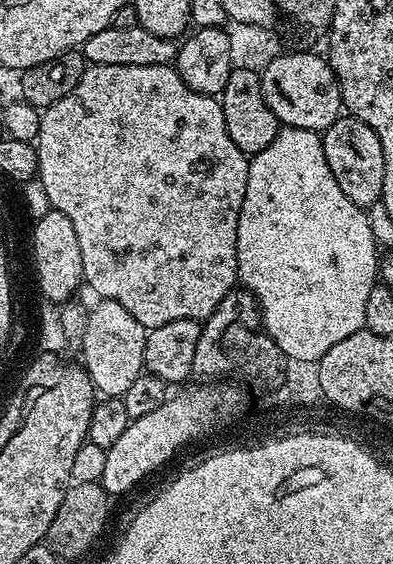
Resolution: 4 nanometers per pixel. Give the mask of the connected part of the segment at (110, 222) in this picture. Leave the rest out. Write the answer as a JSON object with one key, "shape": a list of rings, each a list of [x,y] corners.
{"shape":[[[90,65],[84,71],[84,75],[80,75],[80,83],[76,83],[76,87],[72,87],[72,91],[68,91],[68,95],[64,95],[64,99],[60,99],[56,103],[52,103],[46,109],[41,110],[39,119],[39,133],[36,138],[36,148],[38,152],[38,172],[37,180],[42,182],[44,191],[48,191],[48,199],[50,207],[56,211],[60,211],[60,215],[68,215],[68,220],[72,222],[72,228],[76,230],[76,240],[80,242],[80,259],[82,260],[82,280],[97,296],[103,301],[115,301],[120,303],[120,307],[124,307],[124,311],[128,311],[128,315],[132,315],[132,319],[136,319],[136,323],[140,323],[146,330],[155,329],[156,327],[164,327],[164,323],[172,323],[176,319],[192,319],[201,322],[203,319],[212,315],[212,311],[216,311],[216,307],[224,299],[224,295],[228,295],[231,289],[235,288],[238,281],[238,252],[236,251],[236,235],[238,234],[238,220],[240,219],[240,211],[244,203],[244,191],[248,183],[248,167],[250,162],[247,154],[242,152],[240,147],[236,147],[236,143],[232,143],[232,135],[228,135],[228,127],[224,123],[224,111],[222,110],[222,102],[218,97],[209,97],[203,93],[192,91],[192,87],[188,87],[188,83],[184,83],[184,79],[180,79],[178,70],[173,65],[145,65],[144,67],[108,67],[107,65]]]}

